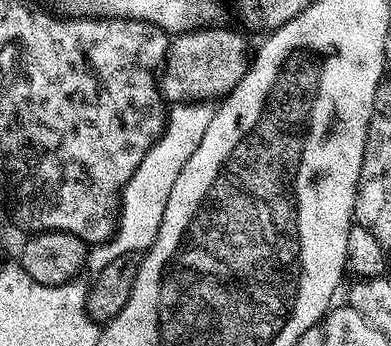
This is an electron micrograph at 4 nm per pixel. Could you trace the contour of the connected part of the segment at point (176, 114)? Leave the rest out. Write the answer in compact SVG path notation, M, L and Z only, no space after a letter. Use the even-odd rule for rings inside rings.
M207 102L176 103L170 109L163 135L151 147L149 154L145 154L141 166L137 166L133 178L129 178L125 186L120 224L109 244L111 256L120 256L126 252L142 254L155 241L157 230L161 230L165 202L169 202L169 190L173 190L173 182L177 182L177 174L181 174L181 166L185 166L185 162L193 158L193 150L201 146L201 138L205 138L205 130L209 130L212 111L212 105Z

